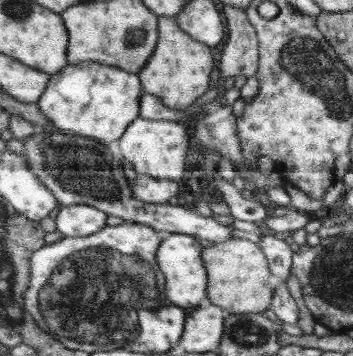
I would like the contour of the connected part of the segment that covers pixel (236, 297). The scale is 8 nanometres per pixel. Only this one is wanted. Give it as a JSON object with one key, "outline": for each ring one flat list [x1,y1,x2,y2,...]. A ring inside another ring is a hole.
{"outline":[[233,238,204,248,203,262,209,275,209,300,232,314,262,314,271,304,267,259,258,243]]}

